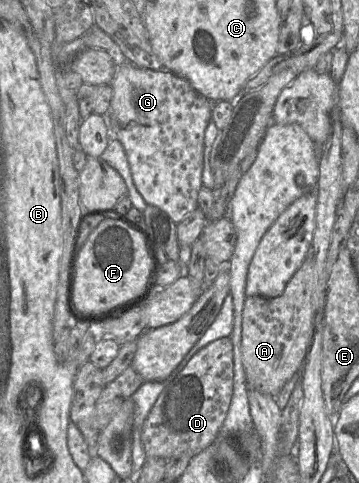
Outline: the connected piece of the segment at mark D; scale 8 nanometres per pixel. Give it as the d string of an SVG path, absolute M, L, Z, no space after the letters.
M223 337L223 338L219 338L217 340L214 340L212 342L210 342L209 344L207 344L206 346L204 346L203 348L201 348L191 359L190 361L186 364L186 366L175 376L175 377L168 377L165 381L159 381L159 382L164 382L165 383L165 387L163 389L163 391L160 393L159 397L157 398L156 402L154 403L153 407L151 408L143 426L142 426L142 430L141 430L141 441L143 444L143 448L145 450L145 453L147 455L147 458L163 458L163 459L170 459L176 455L191 455L192 457L195 457L196 455L198 455L199 453L201 453L204 449L206 449L210 444L212 444L219 433L219 430L225 420L225 417L227 415L229 406L230 406L230 402L232 399L232 394L233 394L233 377L234 377L234 361L233 361L233 345L231 342L231 339L229 337Z

